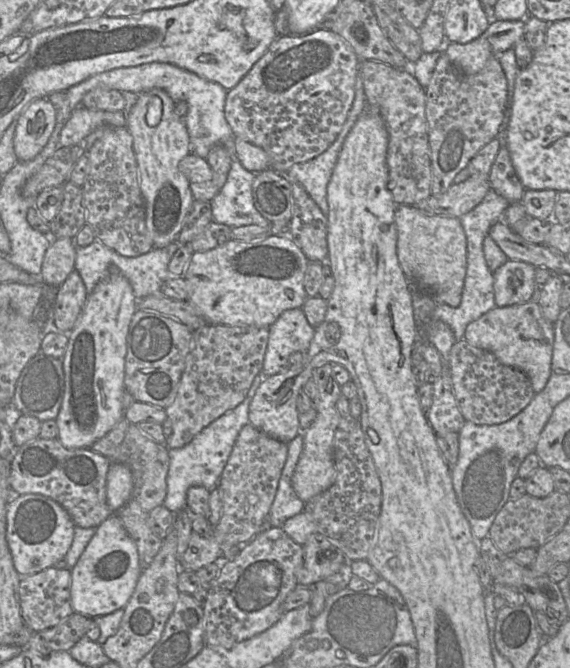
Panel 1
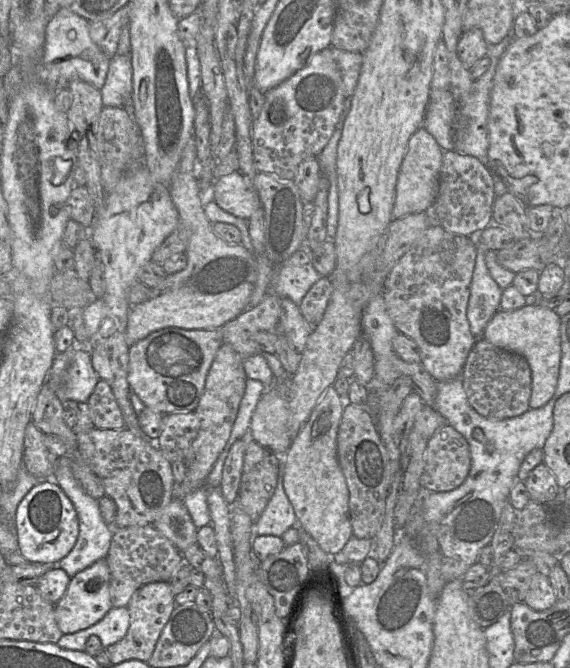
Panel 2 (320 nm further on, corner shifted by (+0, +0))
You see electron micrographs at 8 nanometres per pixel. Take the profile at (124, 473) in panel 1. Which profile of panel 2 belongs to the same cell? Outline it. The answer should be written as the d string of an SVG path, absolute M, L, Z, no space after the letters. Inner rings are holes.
M106 559L98 560L71 578L66 593L55 604L56 622L63 634L71 634L91 627L113 608L110 580L111 574Z

